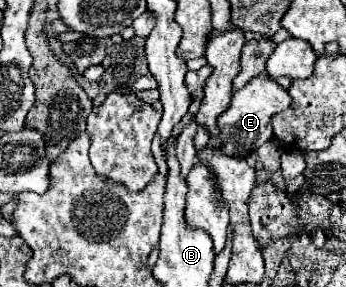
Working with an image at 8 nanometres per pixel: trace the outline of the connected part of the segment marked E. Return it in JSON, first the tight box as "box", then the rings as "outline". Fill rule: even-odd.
{"box":[219,74,291,156],"outline":[[[261,74],[253,78],[249,84],[245,84],[241,90],[233,94],[233,104],[219,116],[219,130],[223,138],[223,152],[229,156],[249,156],[253,154],[263,142],[271,140],[273,126],[271,118],[277,112],[283,112],[289,108],[291,96],[287,90],[283,90],[273,78],[267,74]]]}

